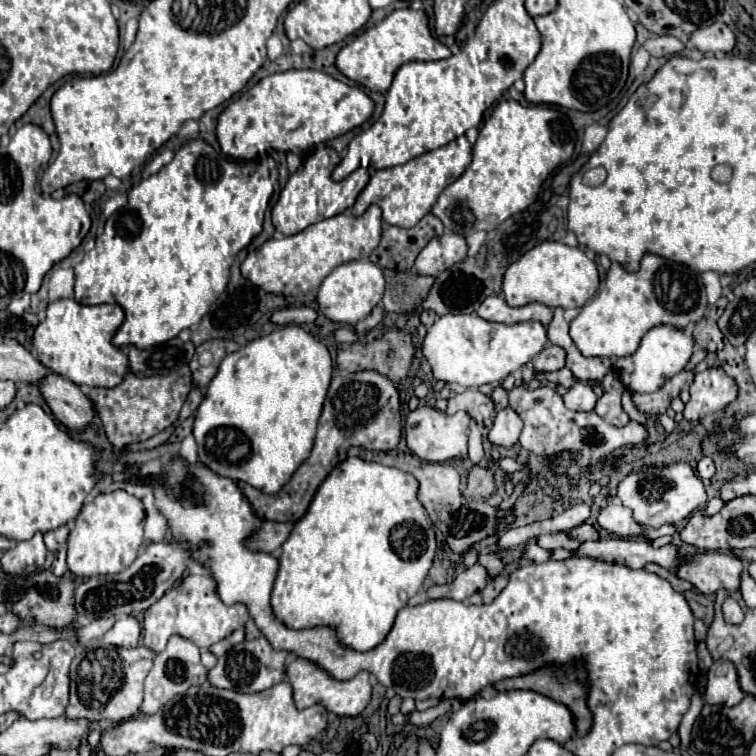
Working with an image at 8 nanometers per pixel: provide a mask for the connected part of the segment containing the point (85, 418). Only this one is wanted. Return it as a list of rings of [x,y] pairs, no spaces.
[[[48,373],[38,381],[38,389],[52,409],[54,417],[72,431],[86,429],[96,413],[92,413],[92,401],[84,397],[78,385],[58,373]]]

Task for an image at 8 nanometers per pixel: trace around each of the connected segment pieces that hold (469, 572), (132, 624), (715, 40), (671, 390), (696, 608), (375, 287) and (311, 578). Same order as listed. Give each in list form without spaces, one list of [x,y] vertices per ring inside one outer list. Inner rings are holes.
[[[476,563],[474,567],[458,573],[452,583],[430,587],[428,595],[434,595],[434,599],[446,597],[446,599],[454,599],[454,601],[466,601],[470,595],[480,593],[486,587],[486,583],[488,583],[488,573],[482,565]]]
[[[124,617],[114,623],[114,627],[104,635],[104,643],[114,647],[136,647],[140,639],[140,625],[134,617]]]
[[[714,23],[690,33],[692,45],[702,53],[730,53],[736,45],[736,37],[726,23]]]
[[[684,369],[682,373],[674,375],[672,379],[668,379],[658,391],[654,393],[632,393],[632,401],[636,405],[638,411],[646,413],[646,415],[658,415],[664,413],[670,407],[670,401],[674,397],[678,397],[682,385],[686,381],[692,381],[694,373],[690,369]]]
[[[684,591],[684,597],[686,597],[694,617],[702,619],[706,625],[710,625],[712,617],[714,617],[714,601],[698,591]]]
[[[350,261],[336,267],[320,285],[318,309],[326,319],[342,325],[356,325],[382,301],[384,295],[384,275],[382,269],[370,261]]]
[[[348,457],[346,461],[336,465],[336,469],[332,469],[332,473],[324,479],[320,489],[316,491],[306,515],[294,525],[288,541],[282,545],[280,567],[278,567],[276,583],[272,589],[272,609],[274,609],[274,615],[278,617],[278,621],[282,621],[290,629],[308,629],[308,627],[320,627],[320,625],[330,627],[336,631],[338,641],[344,647],[354,649],[354,651],[368,651],[368,649],[374,649],[380,641],[384,641],[384,637],[388,635],[388,629],[392,629],[392,621],[396,619],[396,613],[406,605],[406,601],[410,597],[414,597],[418,593],[418,589],[422,587],[422,583],[432,567],[432,561],[436,557],[436,537],[432,533],[428,513],[416,497],[416,491],[418,491],[418,481],[410,473],[404,473],[396,467],[368,463],[368,461],[362,461],[360,457]]]

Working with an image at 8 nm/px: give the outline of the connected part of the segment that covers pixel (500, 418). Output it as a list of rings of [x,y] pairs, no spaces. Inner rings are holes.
[[[510,407],[502,409],[496,413],[494,417],[494,425],[488,433],[488,441],[492,445],[500,445],[500,447],[512,447],[514,443],[518,443],[522,431],[522,421],[518,417],[516,411],[512,411]]]

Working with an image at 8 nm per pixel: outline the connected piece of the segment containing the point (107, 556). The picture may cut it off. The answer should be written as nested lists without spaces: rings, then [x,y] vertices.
[[[112,491],[96,495],[92,505],[84,505],[76,517],[76,525],[68,535],[68,569],[74,577],[114,575],[132,565],[144,541],[144,505],[126,491]]]

